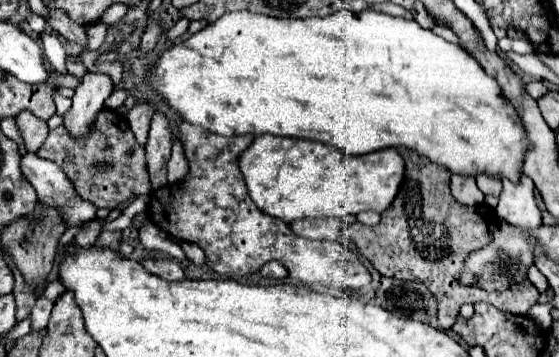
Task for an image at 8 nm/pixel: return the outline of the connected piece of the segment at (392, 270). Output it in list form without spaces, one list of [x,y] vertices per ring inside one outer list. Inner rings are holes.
[[[398,148],[398,152],[406,162],[406,178],[392,206],[382,212],[380,224],[368,228],[356,222],[344,232],[356,244],[358,252],[368,258],[382,276],[426,282],[438,302],[438,324],[444,330],[452,328],[460,306],[466,302],[490,302],[492,306],[498,306],[498,310],[526,316],[540,296],[530,280],[524,280],[520,286],[512,286],[502,294],[486,292],[478,286],[458,286],[458,282],[454,282],[466,254],[492,242],[496,228],[494,210],[490,206],[458,206],[450,194],[448,184],[452,174],[446,168],[422,158],[416,150]]]

